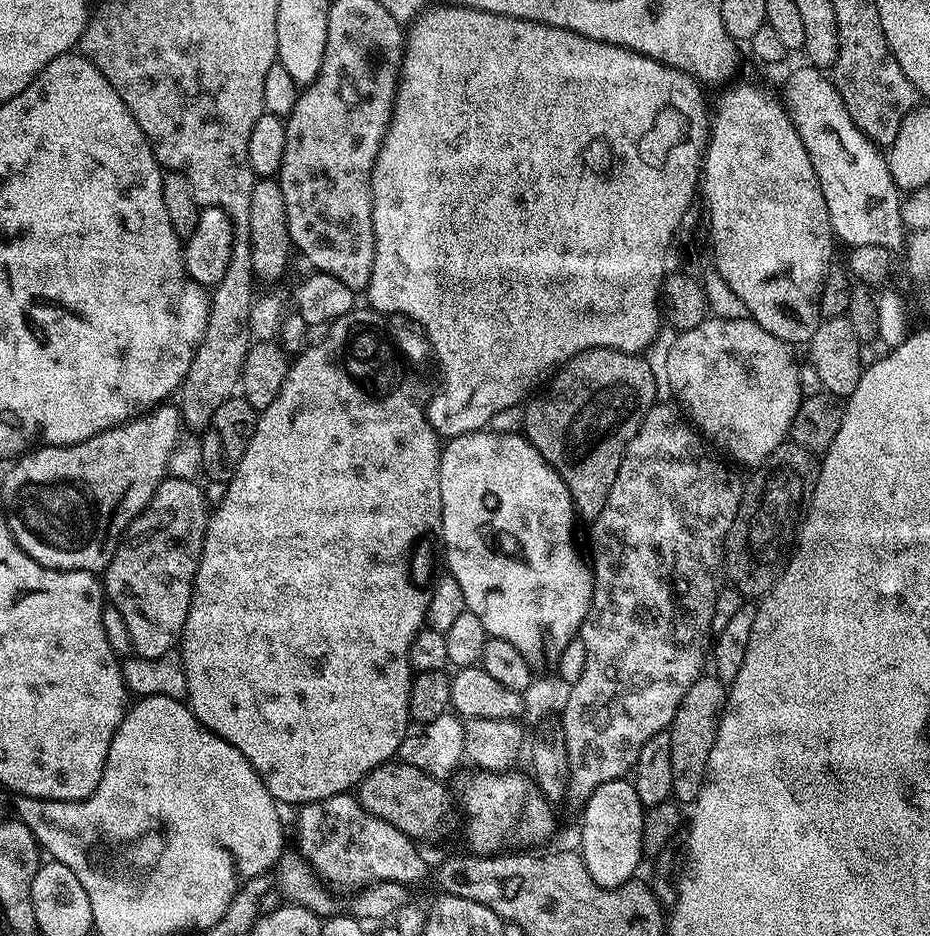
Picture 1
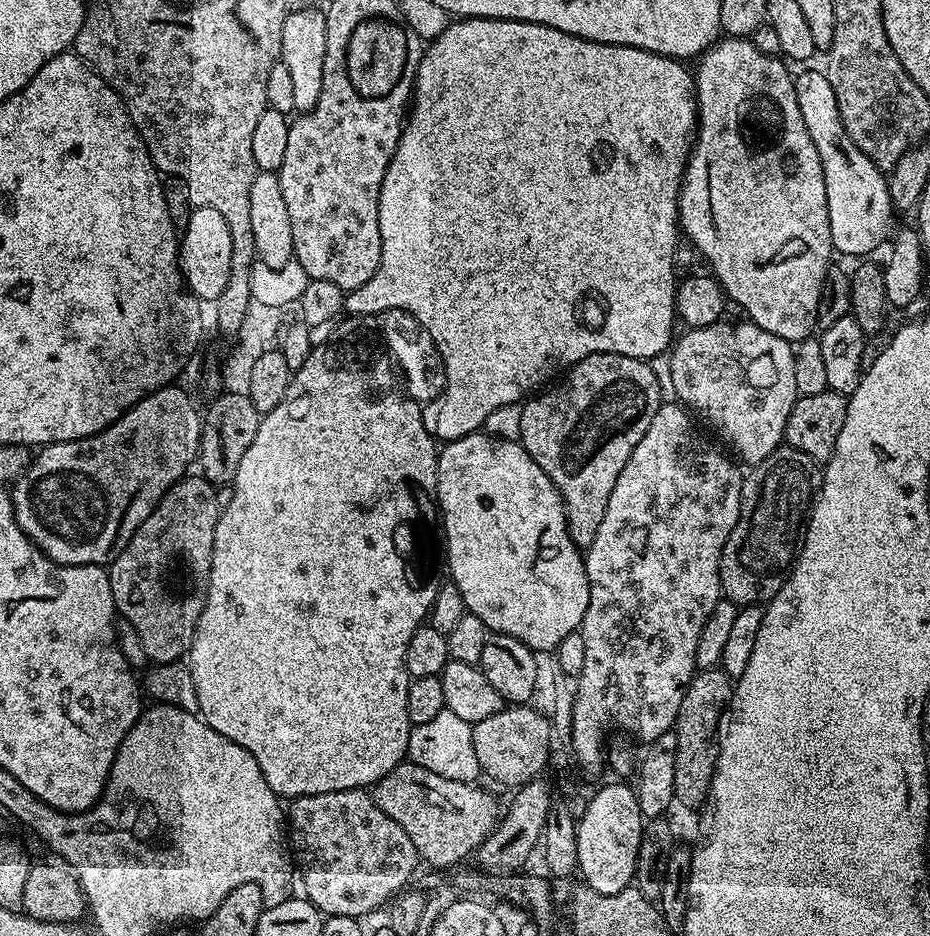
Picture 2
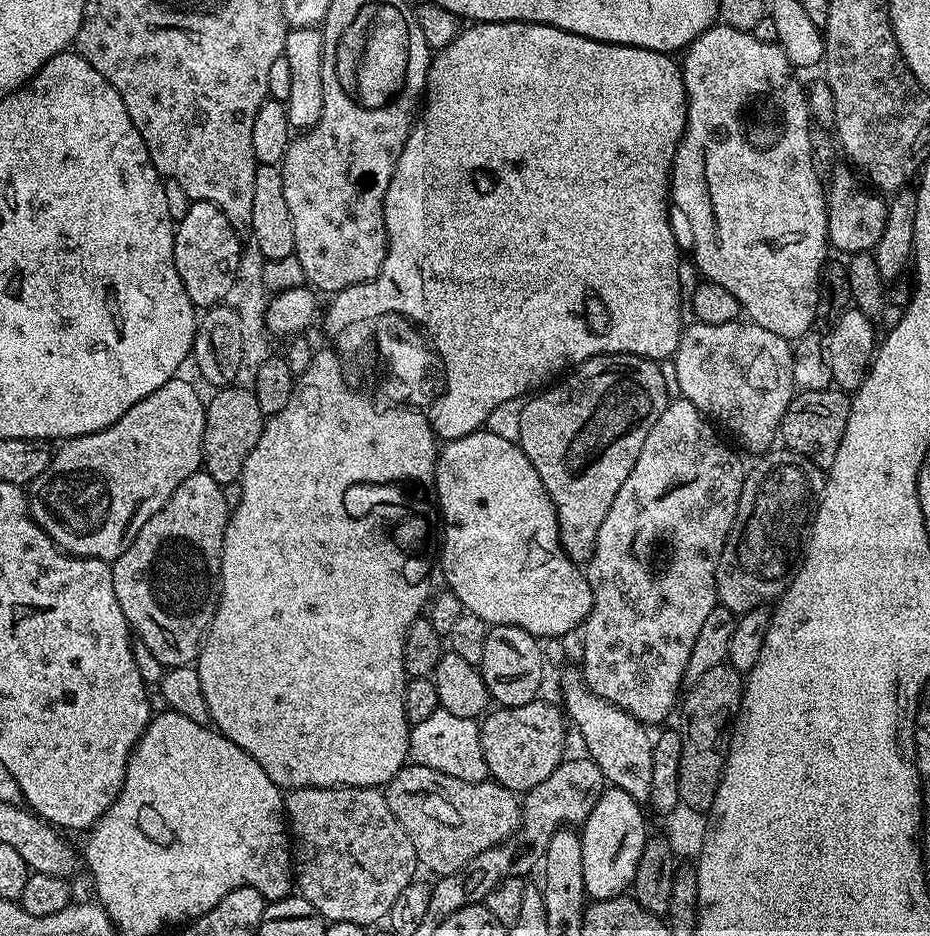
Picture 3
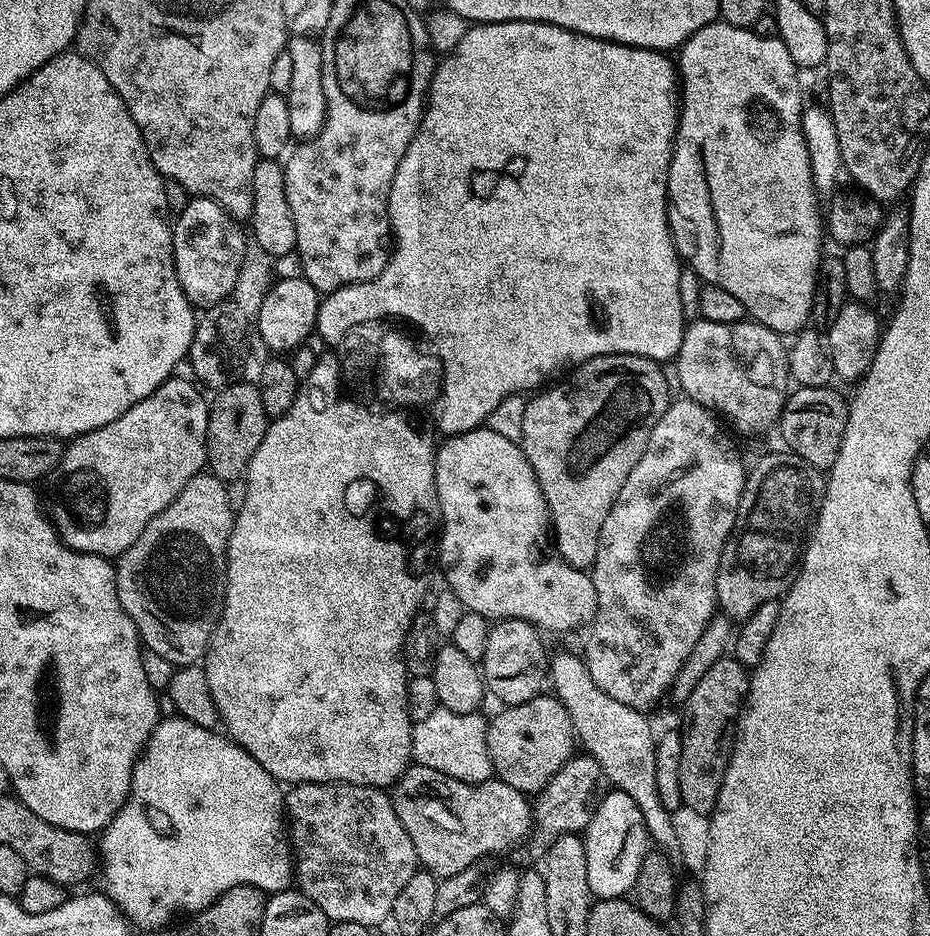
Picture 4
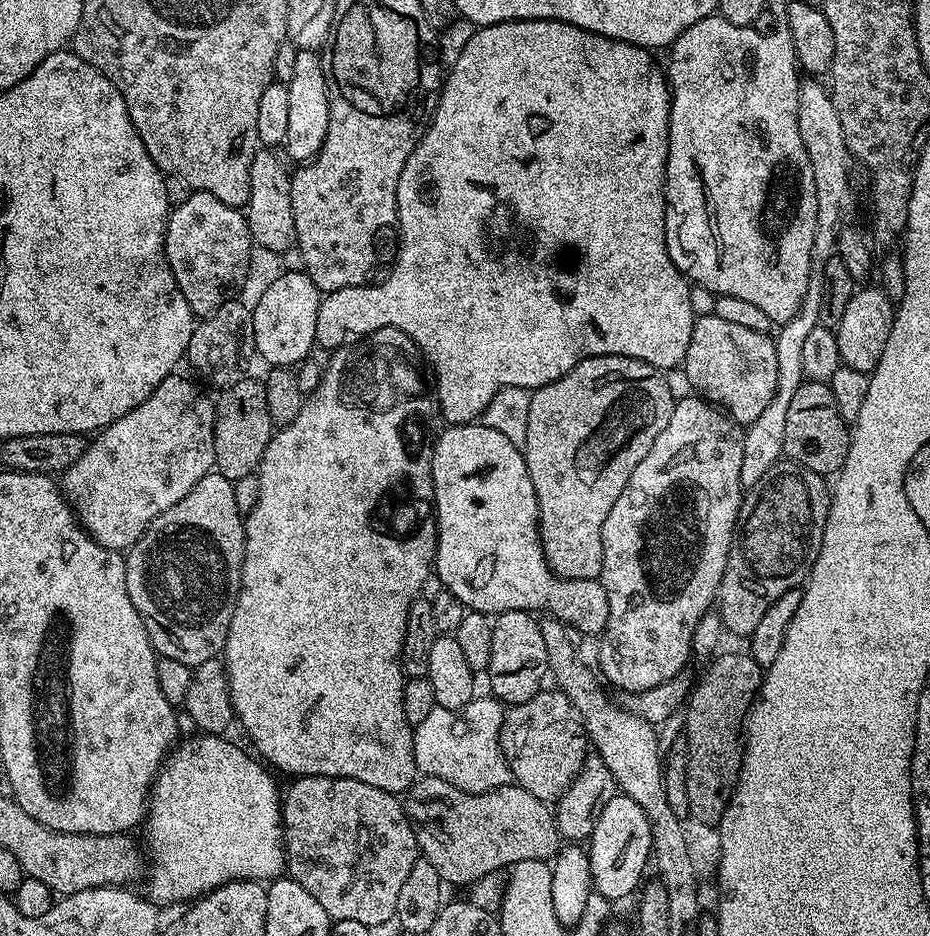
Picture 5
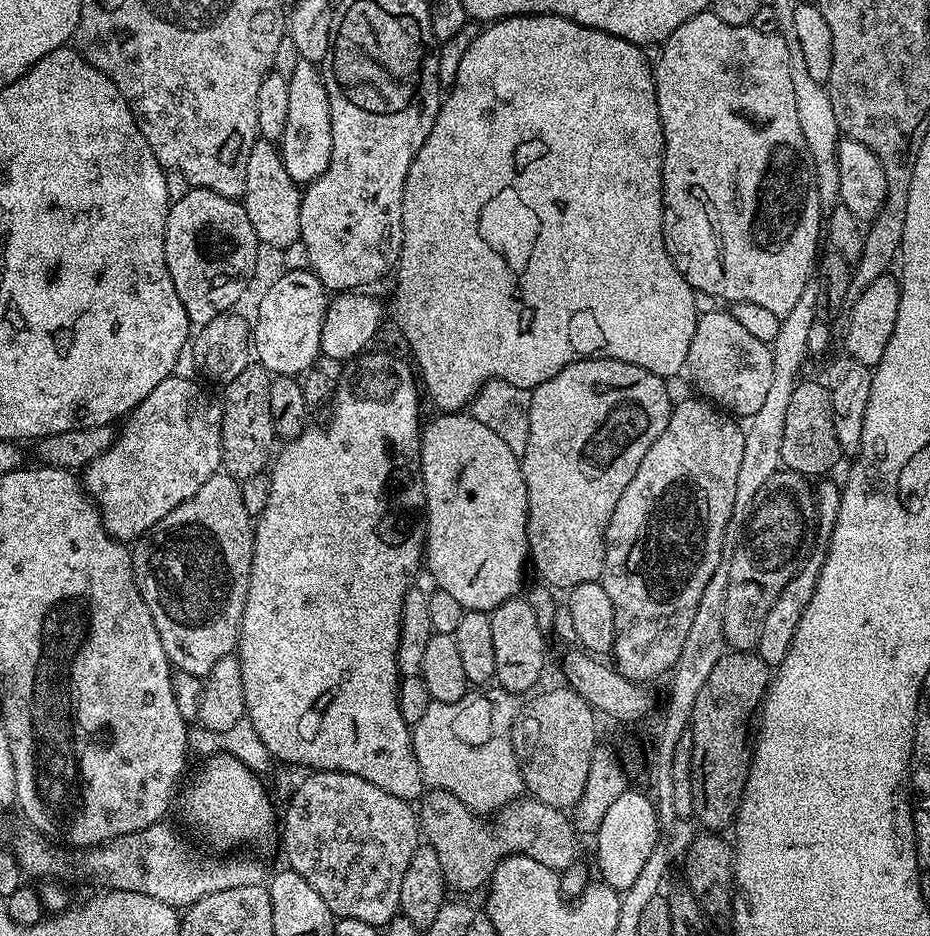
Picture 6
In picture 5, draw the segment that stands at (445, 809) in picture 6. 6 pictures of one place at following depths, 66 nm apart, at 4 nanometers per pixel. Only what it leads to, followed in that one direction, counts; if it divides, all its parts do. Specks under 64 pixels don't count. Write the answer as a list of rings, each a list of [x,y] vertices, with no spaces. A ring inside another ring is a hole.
[[[421,775],[403,793],[402,803],[414,830],[419,855],[428,860],[434,870],[438,870],[445,885],[472,884],[499,868],[507,869],[523,860],[548,862],[562,847],[553,809],[515,782],[482,794],[470,794],[466,790],[458,790],[458,786],[450,786],[450,782],[442,778]]]

